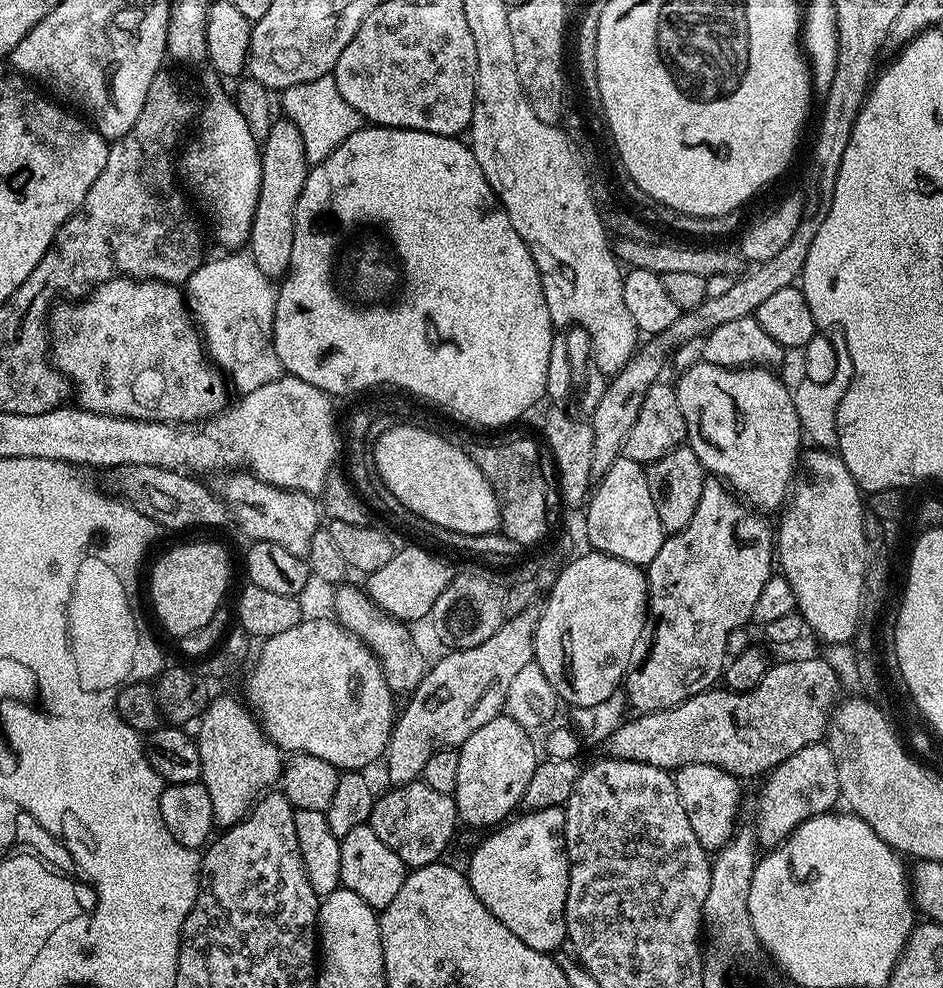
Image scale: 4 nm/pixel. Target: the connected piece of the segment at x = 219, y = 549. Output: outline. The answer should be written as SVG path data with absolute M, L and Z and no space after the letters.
M180 544L177 548L169 550L165 556L160 556L156 560L156 565L152 568L152 577L148 580L148 592L152 595L152 608L156 611L156 616L160 619L160 624L169 632L173 638L179 638L190 634L193 630L199 630L202 626L206 626L206 622L210 622L210 618L214 618L216 612L221 611L224 595L228 592L228 583L232 580L232 564L228 561L228 552L220 544Z

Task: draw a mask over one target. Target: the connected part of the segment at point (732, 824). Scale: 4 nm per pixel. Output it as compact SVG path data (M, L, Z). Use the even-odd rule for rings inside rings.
M687 764L675 769L674 779L678 798L682 798L682 807L686 809L686 818L694 830L698 842L710 854L719 852L722 846L732 837L738 827L736 815L740 812L740 784L737 777L726 770L709 764Z

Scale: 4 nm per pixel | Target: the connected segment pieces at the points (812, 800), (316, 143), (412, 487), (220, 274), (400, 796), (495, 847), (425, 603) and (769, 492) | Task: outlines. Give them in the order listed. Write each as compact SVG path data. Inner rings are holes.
M827 743L811 744L798 754L790 754L779 766L763 777L760 797L756 800L756 842L761 849L777 848L802 822L812 816L822 816L833 811L841 799L838 770L834 754Z
M330 74L322 78L314 78L314 82L302 82L298 86L283 89L280 104L284 107L283 115L298 126L298 134L302 134L302 146L306 150L311 165L324 161L342 142L359 129L364 122L352 106L338 91L336 79Z
M396 422L378 441L376 448L376 470L381 480L394 494L394 498L412 511L414 516L425 519L433 526L445 527L458 534L484 535L497 531L500 525L500 500L497 498L486 475L475 464L463 447L451 444L444 436L431 432L428 428L419 428L416 424Z
M220 254L217 260L205 259L192 277L186 281L186 303L198 325L205 349L212 361L230 381L237 393L258 390L258 386L266 386L266 382L274 382L281 376L280 359L274 350L272 327L276 317L277 285L252 261L248 254Z
M420 778L411 784L397 784L387 790L389 792L385 796L377 795L368 819L374 834L378 834L378 838L382 838L382 842L386 842L386 846L390 846L390 850L394 850L409 869L437 863L458 825L455 799L438 794L438 790L430 790L430 786L426 786Z
M543 808L533 812L525 811L524 816L517 815L509 819L503 826L489 831L488 836L472 852L468 860L466 875L474 894L510 930L510 934L518 934L526 946L539 952L555 953L556 947L565 943L568 931L566 930L566 898L570 886L568 873L568 851L566 850L566 818L564 808Z
M400 548L393 551L390 562L379 570L367 573L366 591L387 616L393 616L401 622L412 620L427 621L432 614L434 602L438 602L438 594L446 590L452 580L454 568L451 568L440 556L427 552L424 548Z
M701 362L679 373L680 381L674 384L682 418L686 418L687 447L698 454L705 473L724 481L745 504L764 514L772 514L787 501L802 455L798 410L794 410L789 385L784 385L776 375L767 368L723 368Z

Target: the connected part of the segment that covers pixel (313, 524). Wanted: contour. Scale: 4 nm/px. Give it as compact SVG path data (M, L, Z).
M232 470L218 487L218 495L228 507L231 519L249 537L249 541L265 540L290 550L290 554L307 557L310 542L322 526L322 509L315 499L305 492L291 492L268 484L247 470Z

